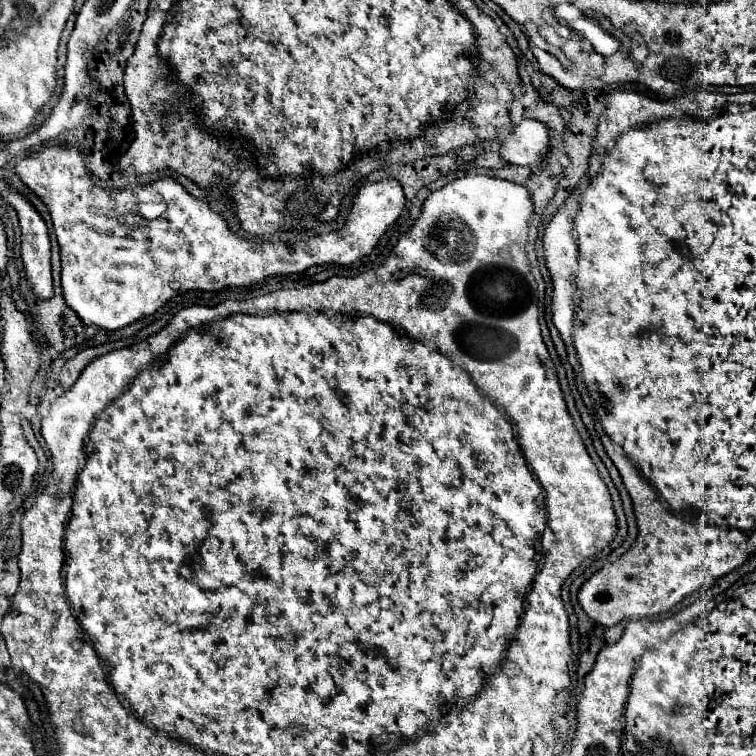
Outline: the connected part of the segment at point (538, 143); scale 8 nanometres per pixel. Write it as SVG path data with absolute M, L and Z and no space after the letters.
M523 120L503 142L501 154L509 164L537 164L549 146L549 128L539 120Z

